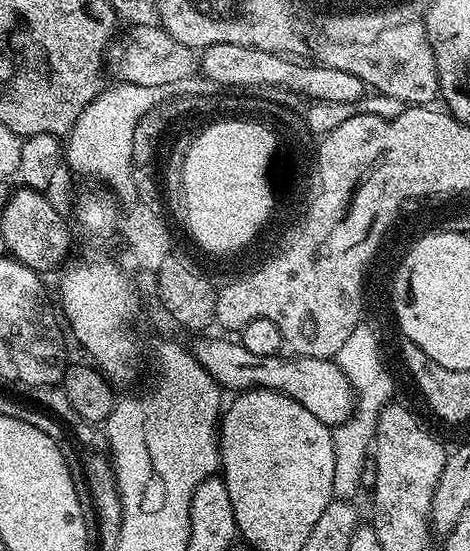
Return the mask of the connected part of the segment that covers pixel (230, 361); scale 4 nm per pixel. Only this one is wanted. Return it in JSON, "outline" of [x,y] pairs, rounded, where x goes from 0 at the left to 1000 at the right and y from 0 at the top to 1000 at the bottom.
{"outline":[[[491,613],[479,615],[487,617],[428,617],[406,632],[413,650],[436,666],[440,679],[449,679],[449,686],[457,686],[457,693],[468,697],[472,706],[500,708],[498,711],[530,710],[536,704],[585,706],[594,713],[628,722],[638,735],[653,739],[653,744],[670,753],[670,759],[702,777],[717,775],[751,753],[757,719],[745,690],[730,679],[715,655],[623,642],[613,642],[615,646],[606,646],[609,642],[551,646],[528,641],[526,632],[513,626],[511,619]]]}

